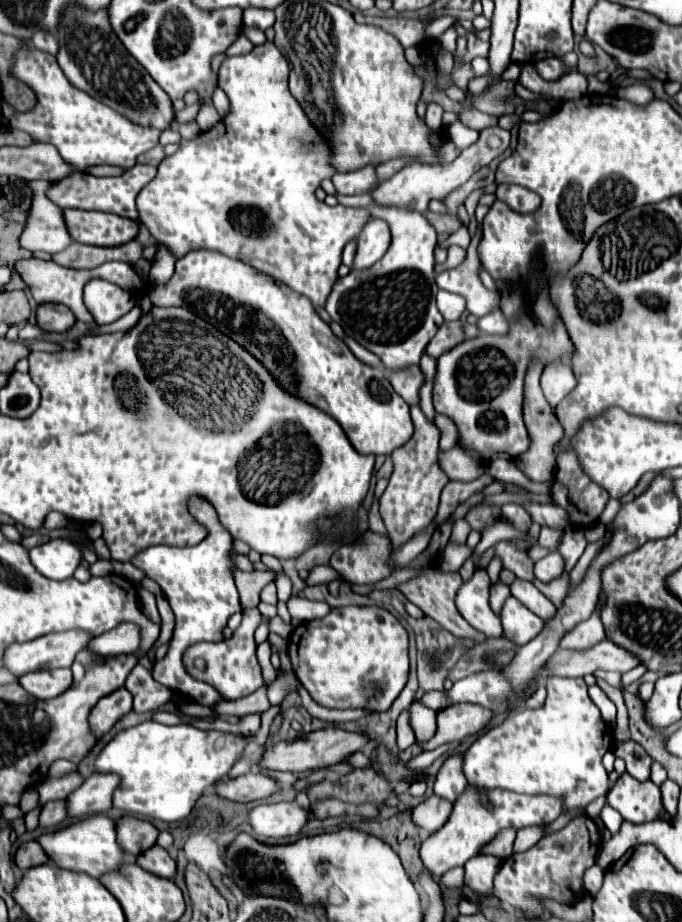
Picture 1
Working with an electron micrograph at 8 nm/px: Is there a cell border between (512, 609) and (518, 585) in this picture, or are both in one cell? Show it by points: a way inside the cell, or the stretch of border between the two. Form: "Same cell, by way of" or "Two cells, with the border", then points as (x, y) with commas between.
Two cells, with the border (512, 595), (515, 598), (517, 598), (519, 602), (522, 602), (531, 612), (534, 612), (537, 616), (539, 616), (539, 618), (542, 618), (545, 621)

